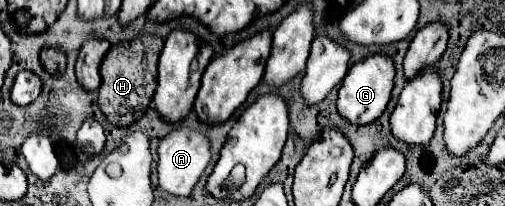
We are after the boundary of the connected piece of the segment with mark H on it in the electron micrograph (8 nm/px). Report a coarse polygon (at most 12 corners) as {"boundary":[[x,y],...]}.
{"boundary":[[162,38],[112,46],[100,66],[98,106],[132,126],[158,84]]}

